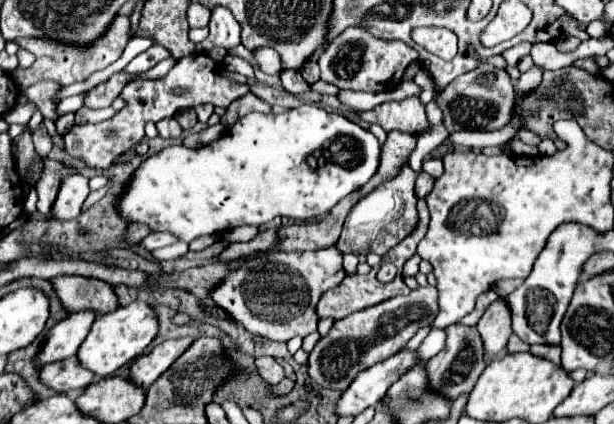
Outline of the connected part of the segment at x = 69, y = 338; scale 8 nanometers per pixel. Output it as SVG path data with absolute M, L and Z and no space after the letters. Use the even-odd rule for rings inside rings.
M80 311L80 313L74 313L66 319L62 319L60 323L56 323L46 333L42 349L40 349L38 357L34 357L34 365L38 365L38 369L40 369L42 365L50 365L54 361L64 361L66 357L74 357L78 347L86 339L94 319L96 319L94 313Z

